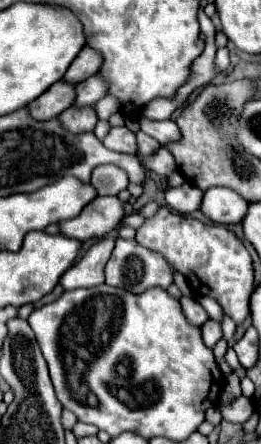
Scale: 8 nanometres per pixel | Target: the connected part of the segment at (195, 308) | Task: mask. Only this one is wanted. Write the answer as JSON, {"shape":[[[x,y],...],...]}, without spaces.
{"shape":[[[180,297],[180,303],[182,303],[182,309],[184,309],[184,315],[188,317],[188,321],[196,327],[202,327],[206,321],[208,321],[208,313],[202,309],[202,305],[190,297]]]}

